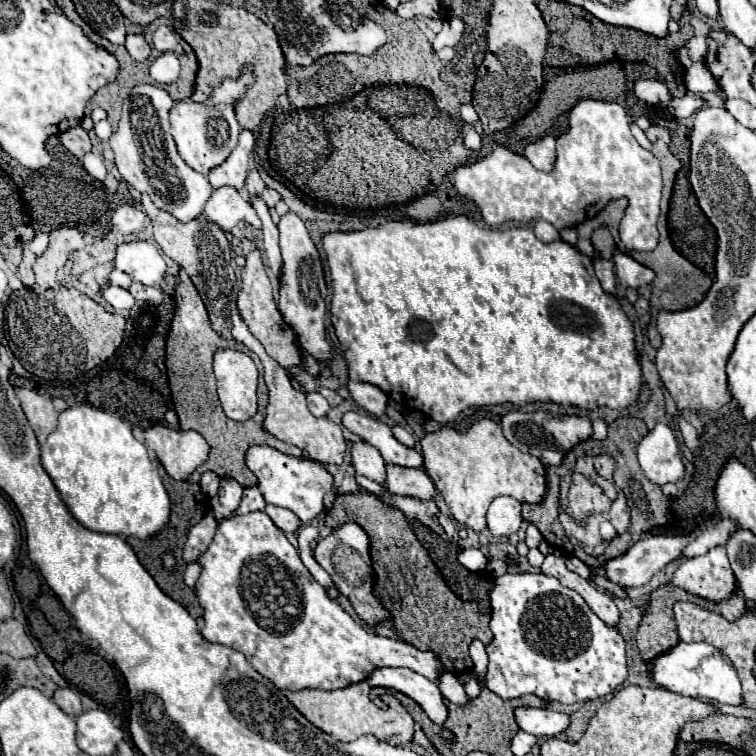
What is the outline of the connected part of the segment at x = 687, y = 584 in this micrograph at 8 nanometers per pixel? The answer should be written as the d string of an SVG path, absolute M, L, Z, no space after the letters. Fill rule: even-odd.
M714 547L706 555L686 559L674 573L672 585L680 585L688 593L710 601L730 597L736 589L736 577L730 569L726 549Z

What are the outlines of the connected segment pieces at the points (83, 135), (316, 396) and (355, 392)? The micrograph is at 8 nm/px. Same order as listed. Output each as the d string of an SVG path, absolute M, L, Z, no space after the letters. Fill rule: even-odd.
M80 125L64 131L64 133L60 135L60 141L62 141L62 145L64 145L72 155L76 155L78 159L92 149L90 137L88 137L88 133L86 133Z
M306 393L306 401L308 401L308 409L314 417L326 417L328 415L330 405L320 393Z
M348 379L348 393L368 413L372 413L376 417L384 415L386 405L388 405L388 397L378 387L374 387L370 383L360 383L360 381L350 381Z

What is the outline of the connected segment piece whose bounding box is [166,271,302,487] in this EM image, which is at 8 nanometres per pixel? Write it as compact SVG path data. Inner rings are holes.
M180 271L180 281L178 281L178 287L176 287L174 299L176 299L176 311L174 311L172 329L170 329L170 335L168 335L168 341L166 341L166 367L168 367L168 381L170 381L174 409L178 413L180 427L198 431L212 447L208 461L192 473L190 481L198 483L200 475L204 471L214 471L218 477L230 477L230 479L236 479L242 487L252 487L252 485L256 485L258 479L254 477L254 473L246 465L248 447L268 445L268 447L274 447L274 449L278 449L286 455L292 455L292 457L302 457L302 451L298 447L292 447L292 445L276 439L268 431L262 433L262 417L264 417L262 409L266 411L268 397L258 399L258 405L260 405L258 413L244 423L232 421L224 415L224 411L220 407L220 401L218 401L218 395L216 395L216 381L214 381L214 373L212 373L214 351L218 347L236 347L236 349L248 353L250 357L254 357L256 365L260 365L260 359L254 351L250 351L242 343L236 343L236 339L224 339L214 331L214 327L210 325L204 301L200 299L192 279L184 271Z

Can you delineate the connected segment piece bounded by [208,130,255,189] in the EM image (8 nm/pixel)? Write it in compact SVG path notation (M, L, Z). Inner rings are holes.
M248 130L242 131L238 139L238 145L230 153L230 157L220 167L214 167L208 173L210 185L214 189L224 187L224 185L242 189L244 181L246 181L246 175L248 175L248 167L250 167L250 157L252 157L254 145L254 133Z

